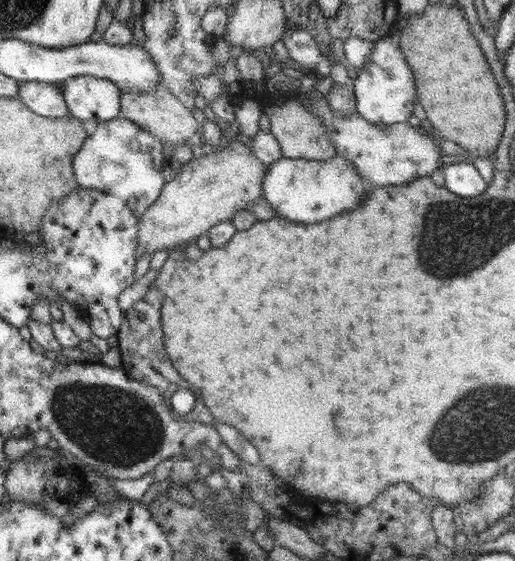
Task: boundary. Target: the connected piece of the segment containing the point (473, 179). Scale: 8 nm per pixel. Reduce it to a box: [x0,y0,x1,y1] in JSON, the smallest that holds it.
[442,161,487,197]

